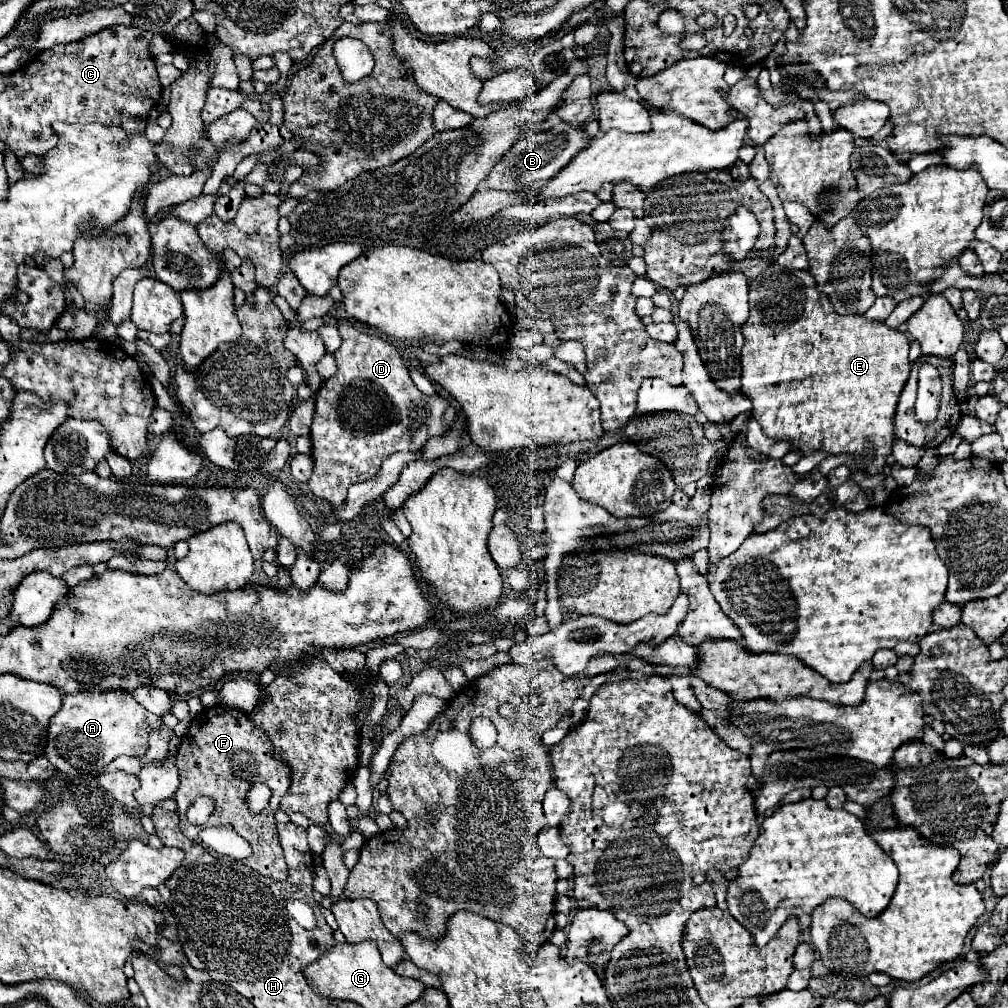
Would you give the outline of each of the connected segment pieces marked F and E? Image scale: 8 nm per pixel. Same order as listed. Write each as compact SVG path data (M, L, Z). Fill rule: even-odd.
M213 706L205 708L201 714L197 714L183 736L177 752L177 768L181 774L181 786L175 792L177 802L177 814L180 820L180 828L187 838L193 842L199 842L201 826L194 826L187 822L187 808L199 794L209 796L215 800L215 810L209 817L209 826L221 826L230 824L253 848L251 858L241 860L241 868L249 868L249 872L259 872L259 876L267 876L271 880L287 880L289 868L285 864L283 848L277 840L277 822L273 814L279 810L279 800L289 788L289 768L287 764L275 754L275 748L271 740L267 740L265 732L251 724L249 714L243 714L239 710L229 710L227 706ZM253 782L265 782L273 796L269 800L269 806L259 814L251 816L243 806L243 796L251 788Z
M803 270L801 272L801 280L799 276L787 276L783 282L759 282L759 284L751 284L751 292L749 292L749 306L751 306L751 314L747 318L747 322L743 324L743 336L745 336L745 346L741 352L741 392L753 402L753 418L761 424L763 434L775 440L787 440L791 442L791 450L799 450L803 456L813 454L817 450L823 450L829 456L837 456L837 454L847 454L855 460L855 464L859 466L857 470L875 476L881 474L885 464L887 464L887 456L891 454L893 442L895 442L895 432L893 432L893 418L895 418L895 408L899 402L899 394L909 378L911 372L911 364L909 364L909 340L905 334L887 328L883 322L867 322L863 316L837 316L831 302L827 300L827 296L821 296L821 292L817 290L815 280ZM801 282L801 290L777 290L779 286L795 286Z

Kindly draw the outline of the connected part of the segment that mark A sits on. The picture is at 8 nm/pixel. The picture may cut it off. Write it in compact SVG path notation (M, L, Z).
M75 692L63 698L63 708L51 718L47 760L63 774L97 772L117 756L143 756L149 748L149 734L165 724L147 712L129 692Z

